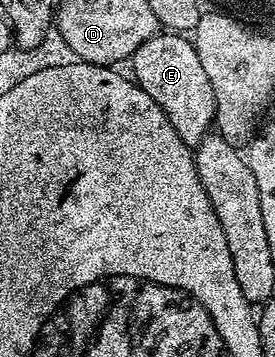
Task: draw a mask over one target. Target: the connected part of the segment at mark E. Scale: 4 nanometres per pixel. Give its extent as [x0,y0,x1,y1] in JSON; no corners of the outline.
[131,30,216,146]

